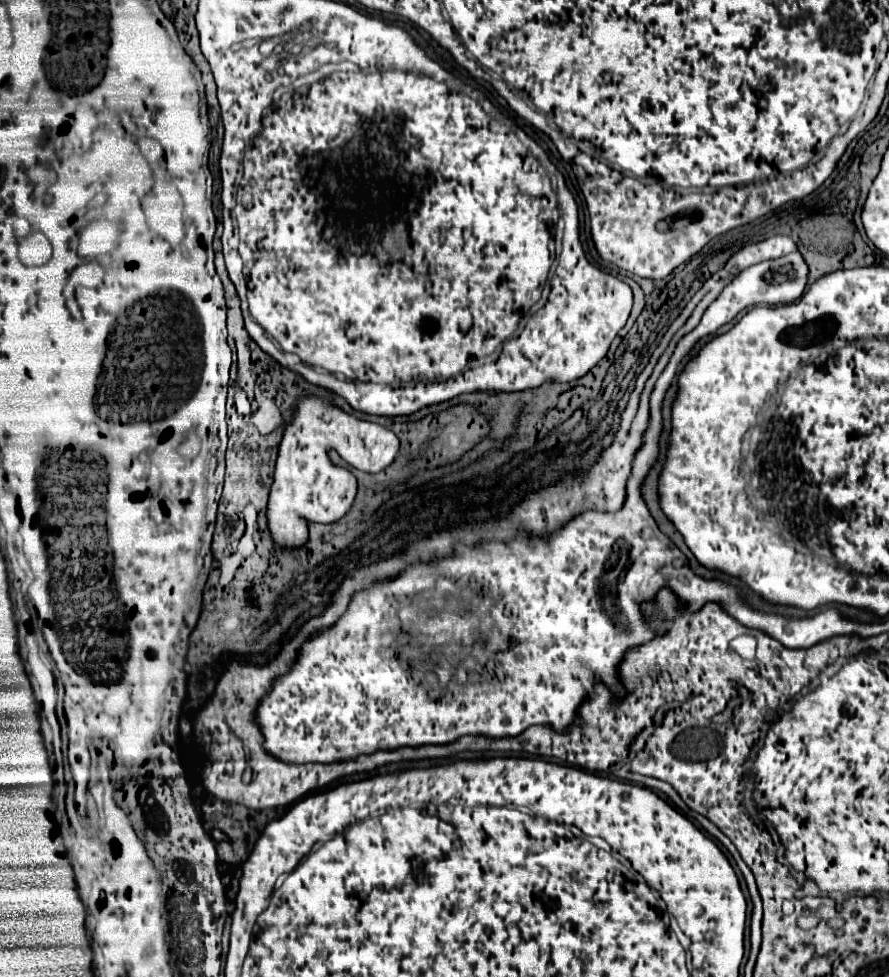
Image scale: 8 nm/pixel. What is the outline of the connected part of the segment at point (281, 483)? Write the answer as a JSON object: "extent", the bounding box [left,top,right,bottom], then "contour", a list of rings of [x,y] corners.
{"extent":[268,398,398,548],"contour":[[[300,398],[294,422],[286,426],[280,442],[274,484],[268,500],[268,528],[278,546],[300,548],[308,538],[306,522],[334,523],[350,510],[356,496],[356,478],[348,468],[332,464],[328,450],[334,448],[334,440],[384,440],[388,464],[398,454],[398,438],[392,430],[374,422],[356,420],[340,408],[328,406],[322,398]]]}

